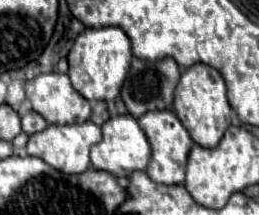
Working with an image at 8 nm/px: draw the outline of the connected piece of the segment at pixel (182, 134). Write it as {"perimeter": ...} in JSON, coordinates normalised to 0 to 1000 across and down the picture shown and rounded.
{"perimeter":[[[579,512],[533,549],[533,577],[556,605],[556,623],[579,660],[579,688],[587,688],[587,735],[564,772],[564,809],[595,847],[618,847],[618,856],[703,856],[710,809],[718,809],[726,707],[734,707],[749,660],[726,633],[703,567],[687,558],[687,540],[664,512],[595,512],[595,521]]]}

